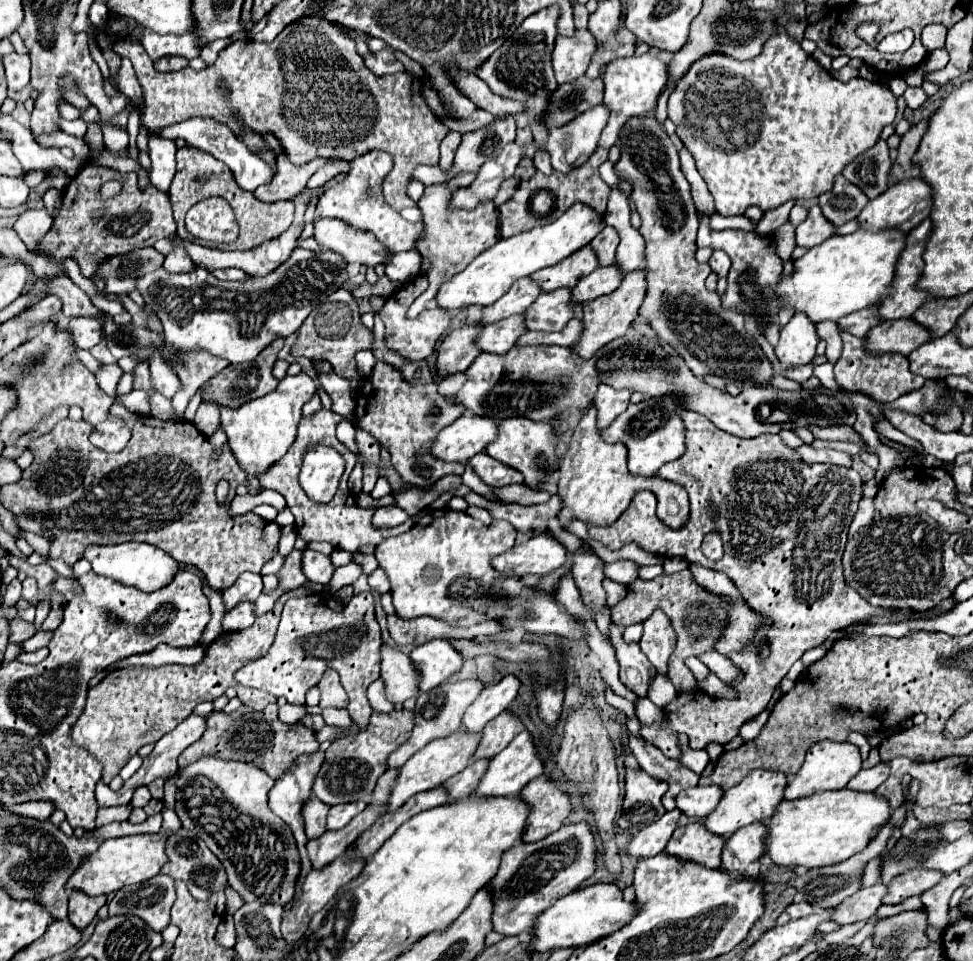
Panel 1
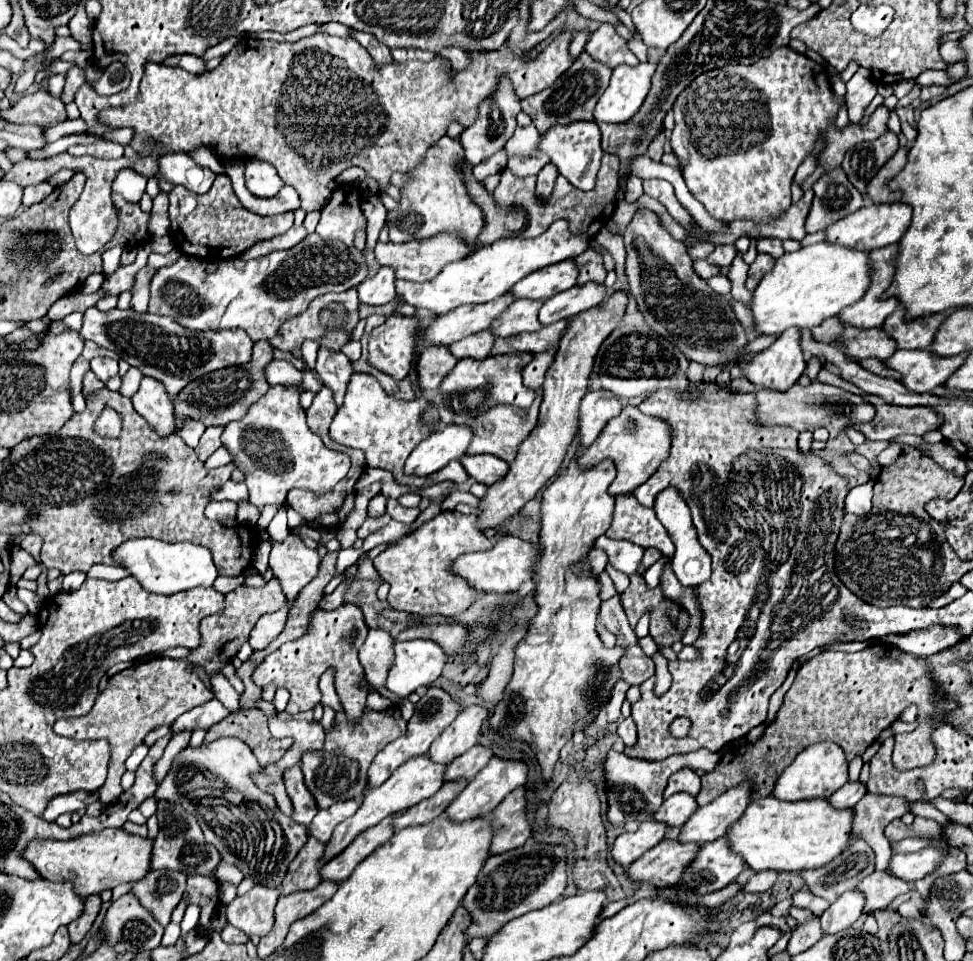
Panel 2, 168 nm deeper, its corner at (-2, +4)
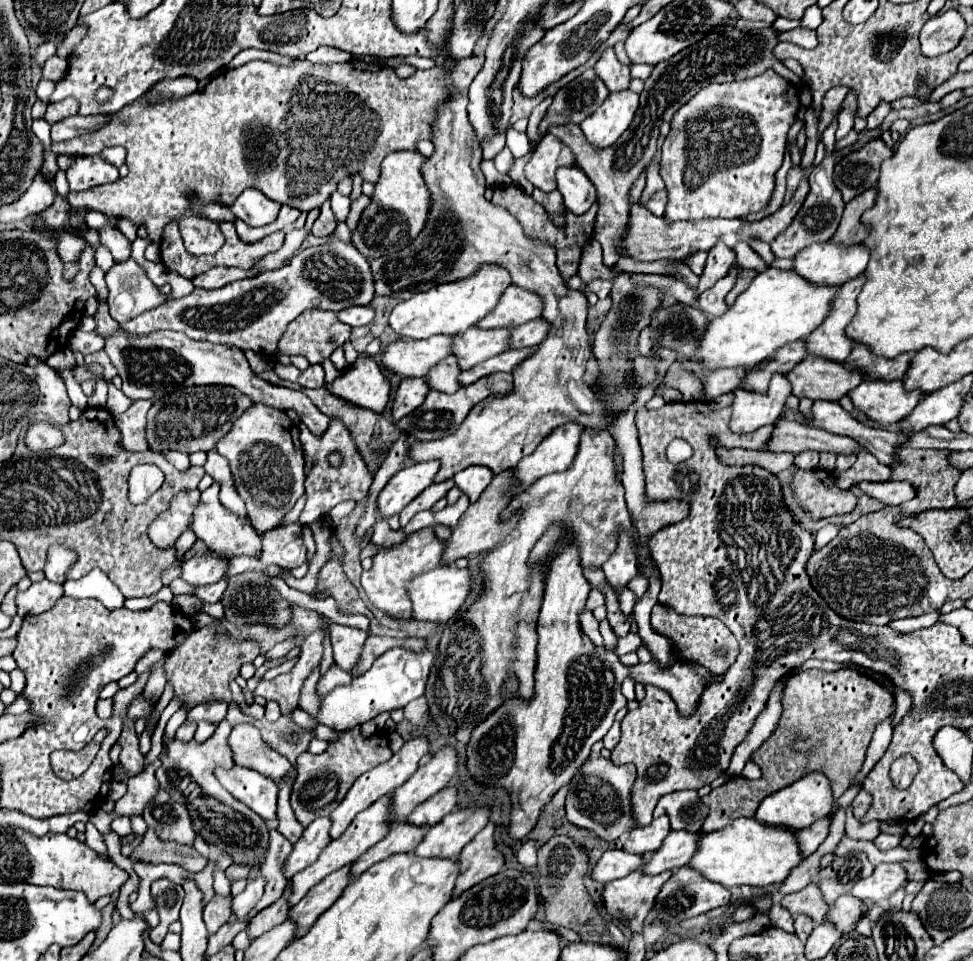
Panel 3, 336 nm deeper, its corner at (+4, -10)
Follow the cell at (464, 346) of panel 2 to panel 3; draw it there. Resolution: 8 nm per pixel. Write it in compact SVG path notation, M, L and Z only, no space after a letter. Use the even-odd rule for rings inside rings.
M448 356L446 360L440 360L428 374L426 382L430 388L440 390L440 392L456 392L460 388L458 376L460 376L460 366L456 356Z

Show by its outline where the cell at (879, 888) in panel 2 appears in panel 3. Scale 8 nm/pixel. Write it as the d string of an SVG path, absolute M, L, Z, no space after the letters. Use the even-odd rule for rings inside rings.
M846 894L846 896L840 896L836 902L834 902L834 912L830 908L830 912L826 914L826 920L834 920L838 924L838 928L842 928L842 932L852 932L858 924L858 920L866 914L868 906L864 904L864 900L852 896L852 894Z

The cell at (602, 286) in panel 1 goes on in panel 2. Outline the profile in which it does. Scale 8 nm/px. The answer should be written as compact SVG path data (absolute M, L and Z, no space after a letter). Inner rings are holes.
M594 282L564 290L542 304L538 312L540 324L546 326L558 320L568 320L588 308L594 308L604 298L604 294L606 294L606 286L594 284Z

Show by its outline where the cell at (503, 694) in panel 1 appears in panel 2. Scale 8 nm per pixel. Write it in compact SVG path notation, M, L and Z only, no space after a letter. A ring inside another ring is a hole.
M468 706L462 710L456 720L432 742L428 756L436 764L450 764L456 760L460 754L468 752L478 736L480 736L480 726L488 718L488 710L482 706Z

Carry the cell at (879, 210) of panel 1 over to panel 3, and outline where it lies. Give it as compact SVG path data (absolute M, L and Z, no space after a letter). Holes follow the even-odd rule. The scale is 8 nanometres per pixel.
M834 240L812 244L794 258L794 270L814 282L844 284L862 274L870 260L866 244L834 244Z

